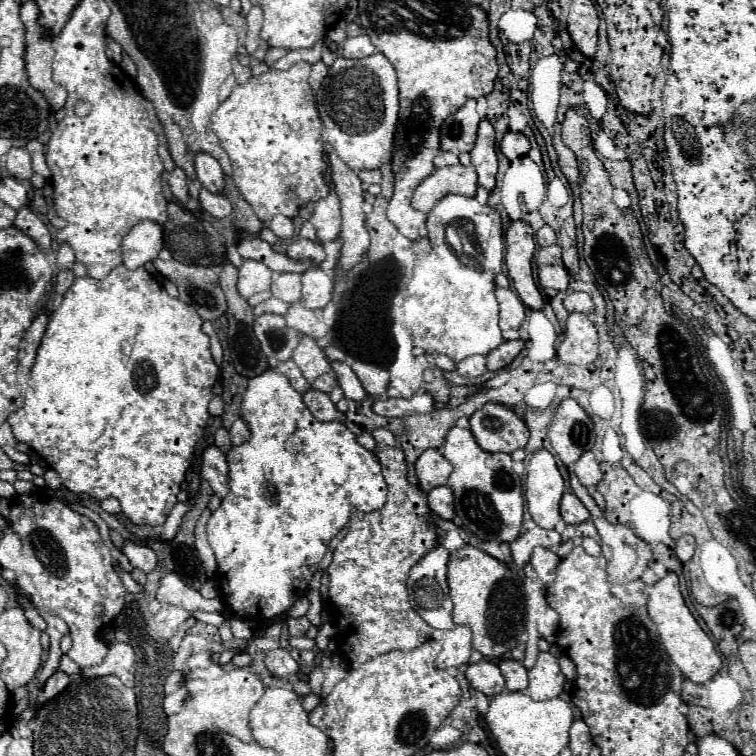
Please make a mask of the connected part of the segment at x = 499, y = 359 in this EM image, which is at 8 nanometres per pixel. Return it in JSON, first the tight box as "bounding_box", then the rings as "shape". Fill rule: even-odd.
{"bounding_box":[486,340,524,370],"shape":[[[514,340],[514,342],[502,342],[496,352],[490,352],[486,356],[486,360],[490,358],[490,368],[496,370],[496,368],[506,368],[512,364],[512,360],[520,354],[520,350],[524,348],[524,340]],[[494,358],[494,360],[492,360]]]}

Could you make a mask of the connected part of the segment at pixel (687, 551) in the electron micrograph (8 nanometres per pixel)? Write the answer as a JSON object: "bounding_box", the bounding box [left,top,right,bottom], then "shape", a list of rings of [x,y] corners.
{"bounding_box":[674,534,694,562],"shape":[[[686,534],[686,536],[680,536],[680,538],[676,540],[674,552],[676,552],[678,560],[682,560],[682,562],[690,560],[690,558],[692,558],[692,554],[694,554],[694,538],[692,538],[692,536],[688,536],[688,534]]]}

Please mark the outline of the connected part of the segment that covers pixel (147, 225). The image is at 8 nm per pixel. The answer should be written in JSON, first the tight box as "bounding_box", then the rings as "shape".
{"bounding_box":[122,220,162,270],"shape":[[[152,220],[138,222],[124,238],[122,242],[122,256],[124,266],[134,270],[138,266],[144,266],[146,262],[154,260],[158,252],[162,250],[162,224]]]}

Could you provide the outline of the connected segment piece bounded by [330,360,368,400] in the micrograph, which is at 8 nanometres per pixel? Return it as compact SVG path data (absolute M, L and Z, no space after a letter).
M334 360L334 362L330 362L330 366L332 366L332 370L338 378L338 384L340 384L340 388L348 400L362 400L368 396L366 390L362 388L360 380L356 378L356 374L352 372L352 368L346 362Z

